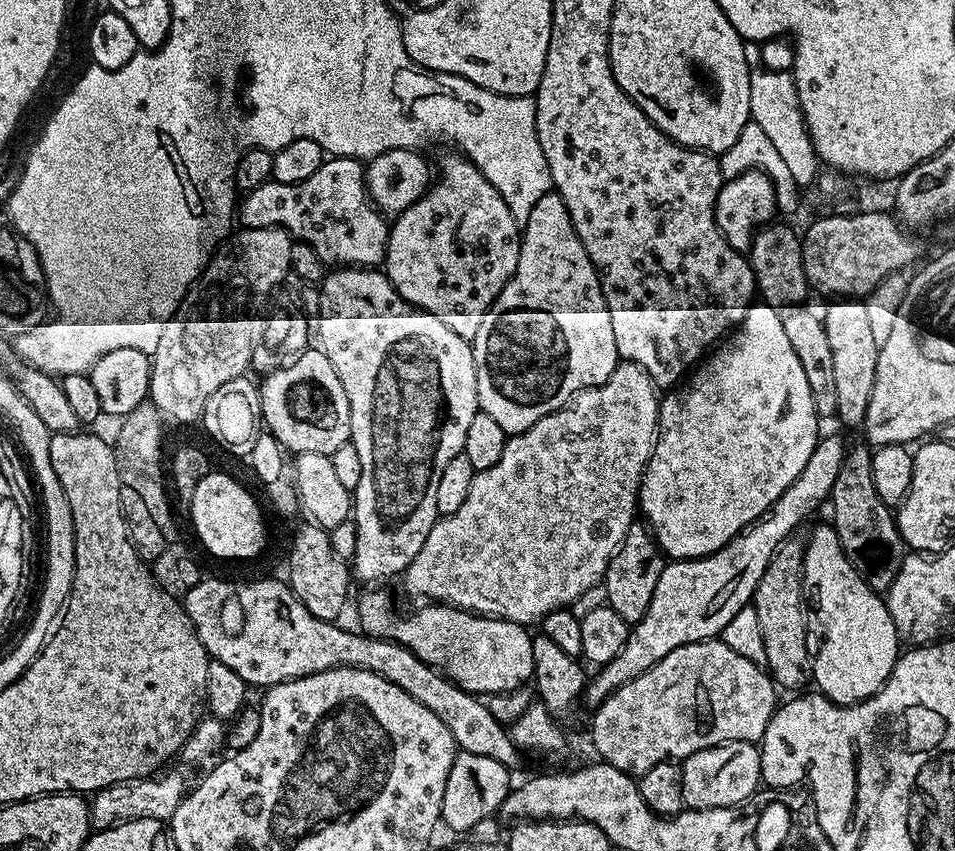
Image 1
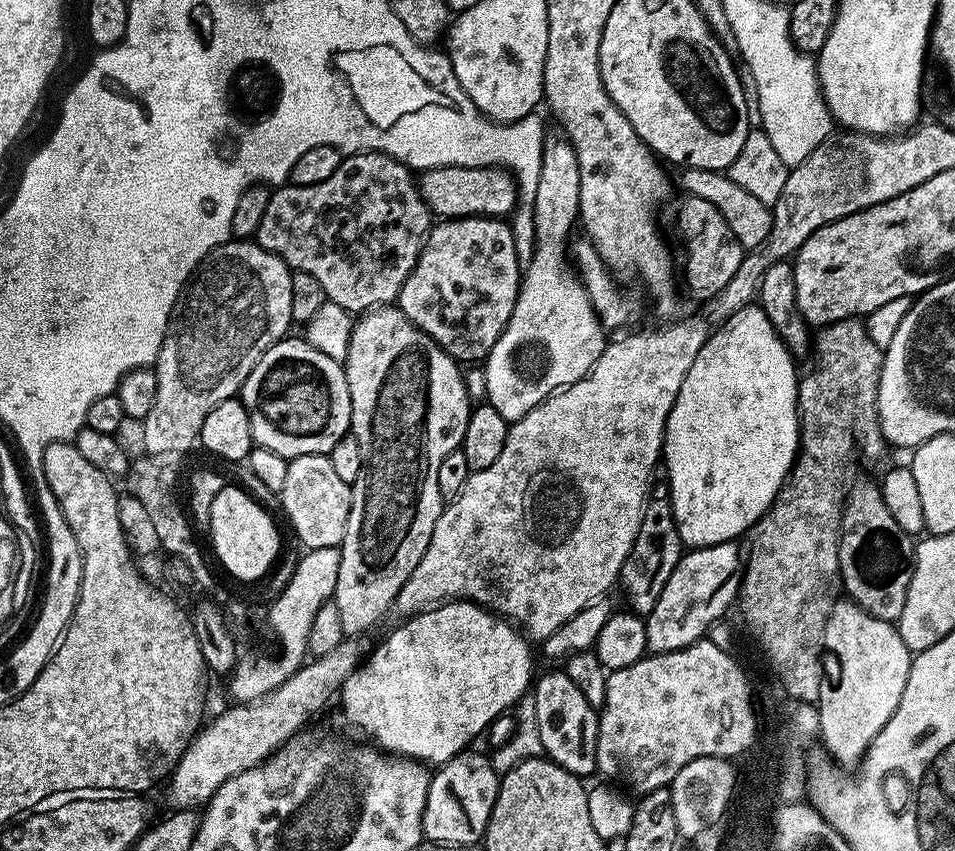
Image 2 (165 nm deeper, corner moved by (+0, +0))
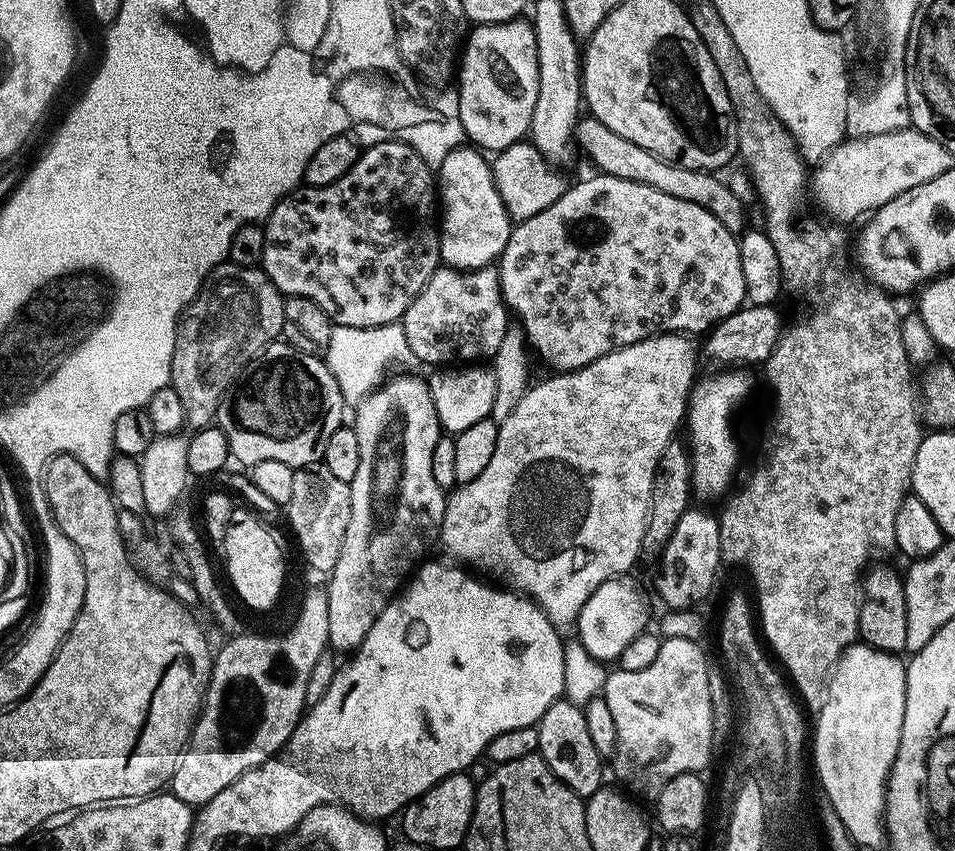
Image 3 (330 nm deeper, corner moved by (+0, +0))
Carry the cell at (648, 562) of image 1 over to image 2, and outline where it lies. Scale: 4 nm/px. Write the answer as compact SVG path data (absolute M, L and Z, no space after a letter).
M660 466L652 474L650 495L644 501L642 526L638 538L634 538L634 546L630 546L630 554L626 554L626 562L622 562L618 581L619 587L624 587L627 607L637 616L647 618L652 613L658 598L662 598L662 590L666 590L666 582L670 582L670 574L674 574L674 566L678 566L685 551L686 545L680 541L674 518L672 497L668 494L668 470Z

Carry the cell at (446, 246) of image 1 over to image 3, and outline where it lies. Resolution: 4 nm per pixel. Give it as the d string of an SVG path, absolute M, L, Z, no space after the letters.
M447 266L437 268L418 298L410 302L402 323L409 353L413 357L416 355L424 364L464 366L469 362L491 361L498 346L502 346L502 338L506 338L506 330L510 326L510 313L502 298L499 271L492 266L474 272L459 272L457 268Z

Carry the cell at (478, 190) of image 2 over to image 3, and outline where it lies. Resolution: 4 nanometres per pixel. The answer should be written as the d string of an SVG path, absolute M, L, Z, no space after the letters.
M527 139L495 153L490 163L494 186L498 186L498 198L502 198L502 206L506 206L508 217L513 222L534 218L534 214L542 214L546 206L554 206L554 202L562 198L566 187L565 173L555 164L551 164Z

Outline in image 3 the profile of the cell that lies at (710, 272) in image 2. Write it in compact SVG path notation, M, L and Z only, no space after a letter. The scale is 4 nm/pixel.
M592 174L576 185L565 187L562 198L554 202L554 206L546 206L542 214L534 214L534 218L519 221L513 227L510 238L504 247L504 253L498 261L500 289L505 306L509 313L516 316L522 329L527 347L536 352L548 364L553 364L557 373L576 372L585 368L590 362L602 358L619 348L630 346L634 342L642 342L646 338L665 332L677 334L707 333L739 308L746 304L746 278L742 278L742 254L737 233L726 230L710 210L702 210L702 206L694 206L694 202L682 202L682 198L670 198L670 194L662 194L662 190L654 190L654 186L642 186L642 182L626 182L626 178L614 178L603 174Z

